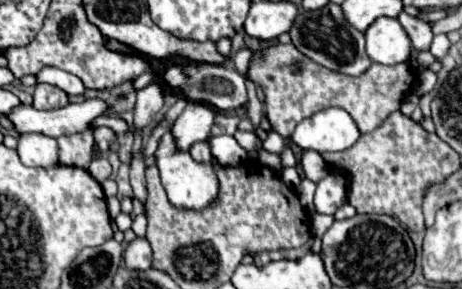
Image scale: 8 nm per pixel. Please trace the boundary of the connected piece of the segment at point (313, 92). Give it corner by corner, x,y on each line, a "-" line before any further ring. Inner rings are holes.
292,43
288,45
274,45
268,49
262,49
252,55
248,63
246,77
262,87
264,91
264,113
276,133
290,139
296,125
312,117
314,113
328,109
328,107
340,107
350,113
354,123
358,125
360,133
372,133
378,129
390,113
398,111
404,97
410,95
412,87
416,85
416,71
412,69
412,61
416,59
416,51
408,57
408,61
398,65
380,65
372,63
362,75
350,77
344,73
330,71
306,55
302,55

